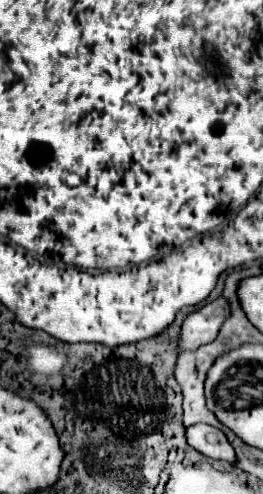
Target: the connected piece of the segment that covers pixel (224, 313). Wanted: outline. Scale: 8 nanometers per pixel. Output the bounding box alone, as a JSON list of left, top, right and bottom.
[179,296,231,350]

